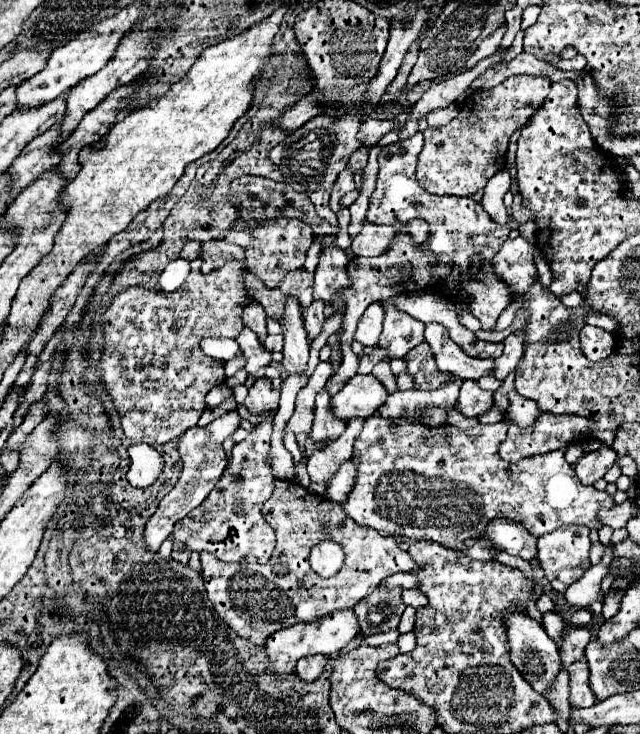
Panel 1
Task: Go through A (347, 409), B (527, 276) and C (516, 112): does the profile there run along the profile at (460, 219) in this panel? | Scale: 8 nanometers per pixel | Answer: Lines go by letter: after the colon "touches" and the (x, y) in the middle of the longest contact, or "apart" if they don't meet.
A: touches (344, 383)
B: touches (507, 284)
C: touches (423, 186)

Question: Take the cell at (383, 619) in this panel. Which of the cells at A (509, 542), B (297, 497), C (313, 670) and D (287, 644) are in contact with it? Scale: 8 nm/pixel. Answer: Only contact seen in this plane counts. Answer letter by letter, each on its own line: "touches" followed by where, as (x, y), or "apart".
A: apart
B: touches (364, 597)
C: apart
D: touches (357, 621)

